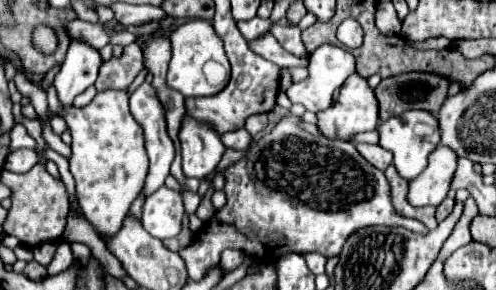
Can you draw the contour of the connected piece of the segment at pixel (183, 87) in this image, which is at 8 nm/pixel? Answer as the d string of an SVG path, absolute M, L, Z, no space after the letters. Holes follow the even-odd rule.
M203 19L183 23L181 27L177 27L171 33L171 45L173 45L173 57L171 57L169 71L167 71L167 85L171 89L179 91L183 97L207 97L207 95L219 93L227 85L229 75L231 75L229 61L227 61L227 55L223 51L223 41L217 37L211 23L207 23ZM211 59L217 59L217 63L223 67L223 75L219 73L219 79L215 79L213 83L203 71L205 63Z

